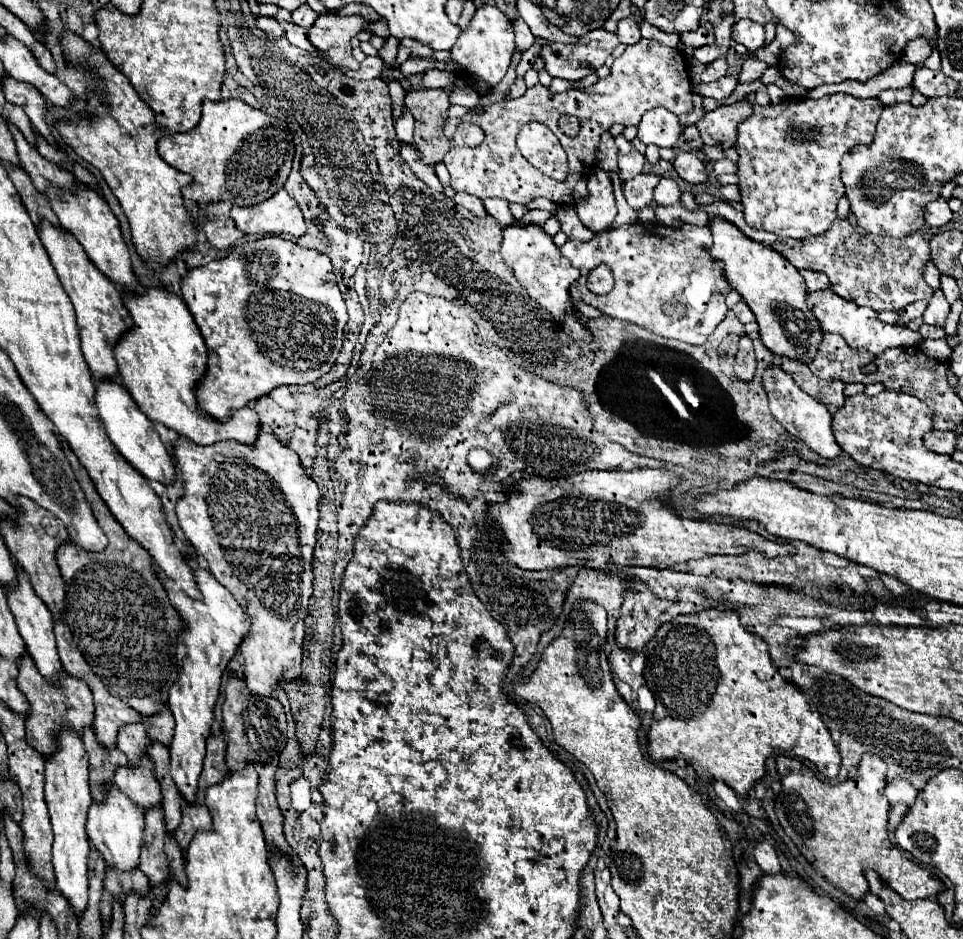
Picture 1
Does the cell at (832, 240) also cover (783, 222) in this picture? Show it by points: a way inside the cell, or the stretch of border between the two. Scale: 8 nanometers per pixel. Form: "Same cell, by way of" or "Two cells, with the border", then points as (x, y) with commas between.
Two cells, with the border (743, 212), (746, 224), (753, 229), (765, 230), (798, 240), (824, 234), (837, 217)

